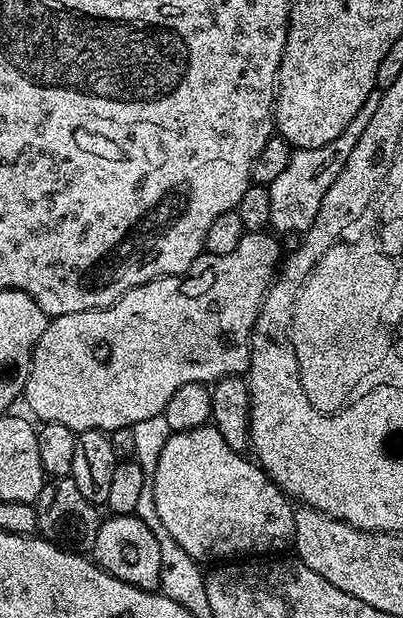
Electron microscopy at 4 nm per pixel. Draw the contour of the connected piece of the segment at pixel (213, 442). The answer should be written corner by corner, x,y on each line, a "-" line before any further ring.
208,424
170,433
167,445
160,451
156,469
151,473
151,483
161,523
180,548
191,554
193,560
225,560
243,553
261,556
272,553
269,552
271,550
288,549
293,543
296,509
288,495
269,479
260,465
242,453
231,450
216,425

